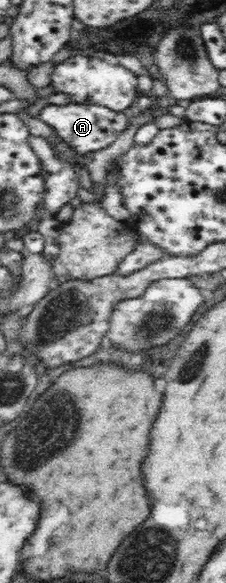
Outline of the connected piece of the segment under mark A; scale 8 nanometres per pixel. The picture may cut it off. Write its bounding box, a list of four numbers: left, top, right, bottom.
[37,102,130,156]

